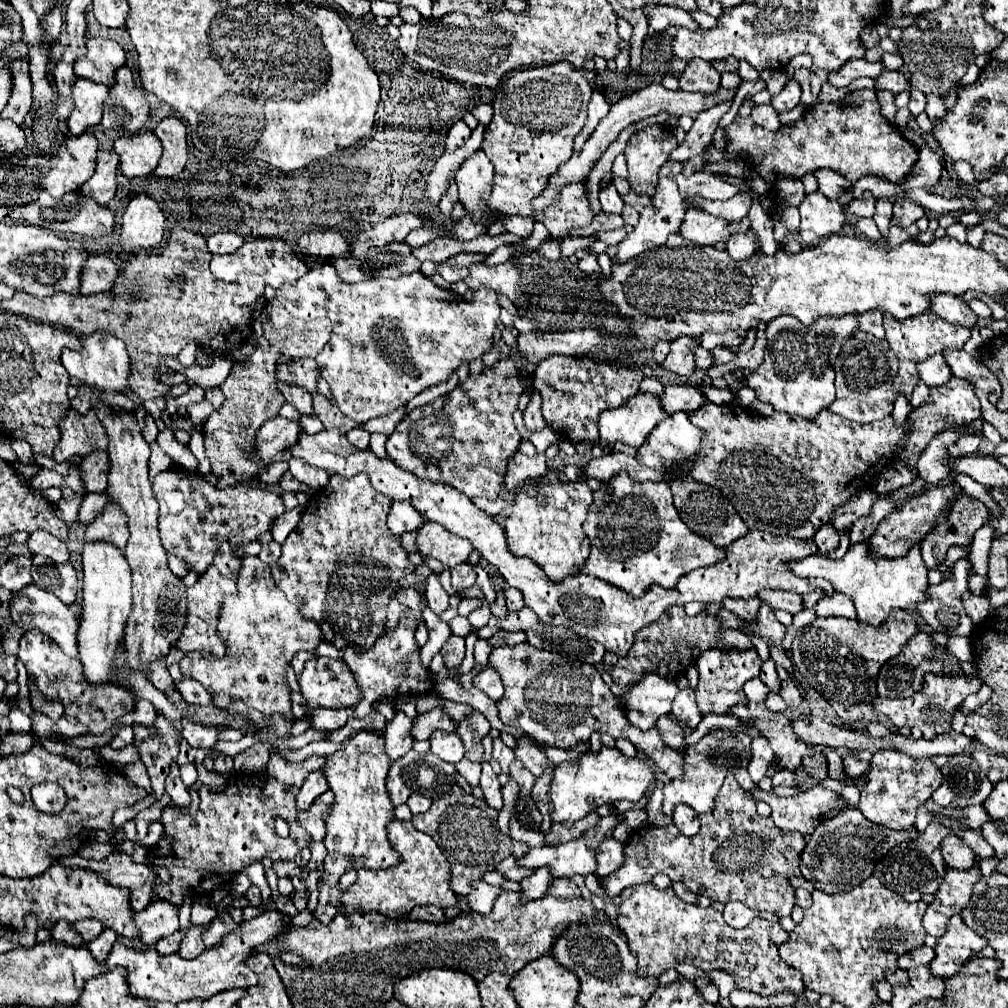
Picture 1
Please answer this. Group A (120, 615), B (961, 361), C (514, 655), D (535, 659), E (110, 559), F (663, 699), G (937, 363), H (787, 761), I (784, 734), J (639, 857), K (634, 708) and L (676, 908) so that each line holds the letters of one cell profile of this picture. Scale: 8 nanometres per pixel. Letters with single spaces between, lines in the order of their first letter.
A E
B
C D
F K
G
H I
J
L

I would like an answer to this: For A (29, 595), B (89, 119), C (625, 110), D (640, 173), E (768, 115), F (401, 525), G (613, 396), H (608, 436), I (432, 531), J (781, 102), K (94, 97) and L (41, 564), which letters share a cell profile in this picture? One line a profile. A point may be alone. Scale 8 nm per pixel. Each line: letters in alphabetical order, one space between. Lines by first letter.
A
B K
C
D
E
F
G
H
I
J
L

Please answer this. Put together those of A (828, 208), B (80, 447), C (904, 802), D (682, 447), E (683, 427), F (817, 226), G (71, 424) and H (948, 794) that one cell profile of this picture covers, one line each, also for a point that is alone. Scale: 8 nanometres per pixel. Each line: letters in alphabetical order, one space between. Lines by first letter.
A F
B G
C
D E
H

